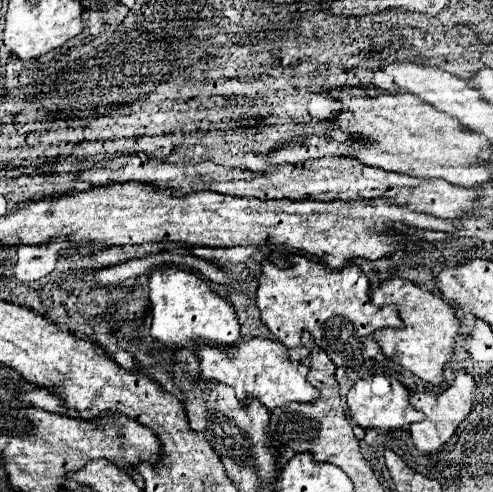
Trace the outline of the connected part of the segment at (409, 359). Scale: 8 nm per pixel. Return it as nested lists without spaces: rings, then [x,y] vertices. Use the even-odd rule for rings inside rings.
[[[390,278],[382,282],[370,296],[370,300],[376,306],[382,304],[396,304],[400,318],[404,320],[404,328],[384,328],[382,330],[382,352],[394,360],[396,364],[404,366],[424,382],[430,382],[434,386],[442,384],[442,370],[448,360],[454,356],[454,344],[460,336],[460,320],[454,316],[454,308],[442,300],[440,296],[434,296],[432,292],[412,284],[410,280],[402,278]]]

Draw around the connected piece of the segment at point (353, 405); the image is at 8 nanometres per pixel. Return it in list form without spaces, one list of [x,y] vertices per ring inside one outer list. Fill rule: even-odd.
[[[372,376],[366,380],[358,380],[350,392],[346,394],[346,402],[350,408],[350,414],[358,426],[364,430],[370,428],[384,428],[384,430],[394,430],[402,428],[414,422],[424,420],[424,412],[418,412],[410,402],[408,402],[408,390],[394,378],[394,376]]]

